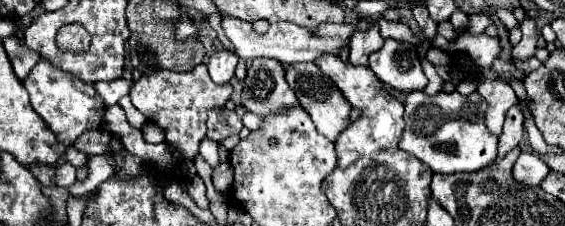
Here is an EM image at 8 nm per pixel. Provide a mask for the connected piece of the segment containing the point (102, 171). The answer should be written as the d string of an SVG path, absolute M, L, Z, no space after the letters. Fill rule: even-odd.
M89 156L89 176L87 176L79 186L71 186L71 188L69 188L69 196L73 196L73 198L87 196L89 192L97 190L97 186L99 186L101 182L105 182L113 172L115 172L115 166L109 166L109 164L103 160L103 156L97 156L97 160L95 160L95 156Z

